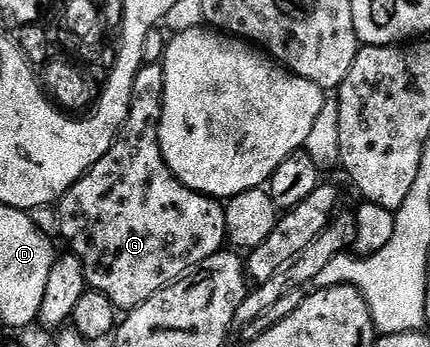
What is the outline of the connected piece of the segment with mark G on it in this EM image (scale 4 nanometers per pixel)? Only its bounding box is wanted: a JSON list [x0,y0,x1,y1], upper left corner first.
[59,64,226,311]

